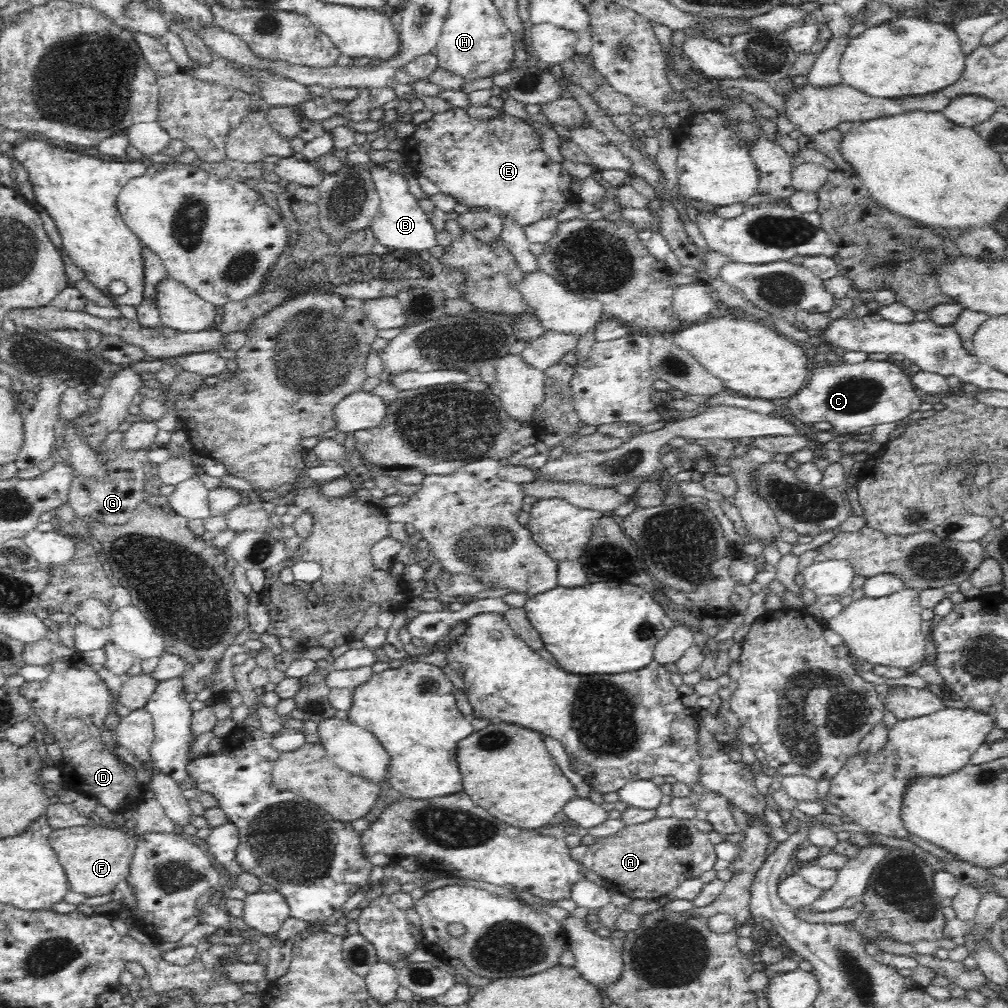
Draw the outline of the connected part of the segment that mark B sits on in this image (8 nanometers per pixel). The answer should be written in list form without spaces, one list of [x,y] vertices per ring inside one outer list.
[[[370,165],[371,178],[380,196],[380,207],[370,226],[376,241],[388,249],[408,250],[408,252],[428,252],[437,245],[434,226],[428,216],[420,209],[418,200],[409,192],[409,182],[398,172],[385,166]]]

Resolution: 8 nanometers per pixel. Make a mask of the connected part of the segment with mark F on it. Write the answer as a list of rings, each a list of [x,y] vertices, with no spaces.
[[[88,825],[53,829],[48,842],[66,871],[69,888],[86,896],[109,894],[122,880],[126,881],[138,844],[129,832]]]

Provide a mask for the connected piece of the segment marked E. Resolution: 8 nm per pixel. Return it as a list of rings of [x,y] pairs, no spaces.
[[[454,107],[452,110],[444,112],[444,114],[434,114],[432,118],[416,126],[416,130],[412,136],[406,139],[406,143],[408,143],[408,152],[404,154],[404,157],[408,158],[409,165],[418,171],[419,175],[437,185],[440,189],[440,193],[450,194],[451,196],[454,196],[460,204],[467,205],[468,207],[496,208],[506,216],[510,217],[516,225],[524,228],[530,224],[538,222],[538,220],[558,216],[558,213],[562,212],[563,208],[566,208],[566,206],[570,205],[574,200],[574,194],[571,190],[571,179],[573,176],[562,164],[552,162],[552,160],[544,154],[542,140],[544,140],[542,133],[536,130],[532,124],[528,124],[527,121],[524,121],[524,119],[514,117],[508,113],[504,113],[499,117],[491,119],[478,119],[470,116],[465,108]]]

